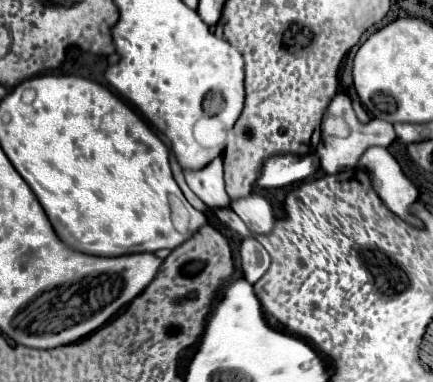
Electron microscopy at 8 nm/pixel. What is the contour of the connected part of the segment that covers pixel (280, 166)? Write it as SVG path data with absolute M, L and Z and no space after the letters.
M275 155L265 161L263 173L257 179L257 185L263 189L277 189L291 185L295 181L305 181L317 171L317 165L311 155Z

